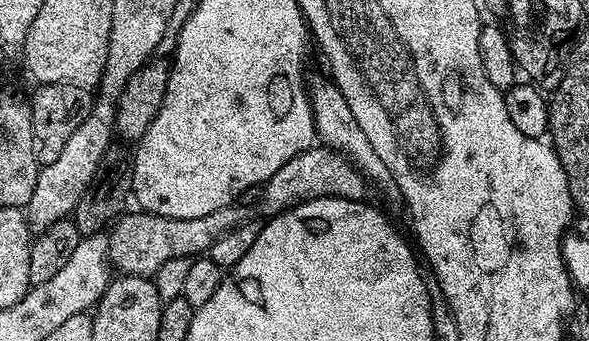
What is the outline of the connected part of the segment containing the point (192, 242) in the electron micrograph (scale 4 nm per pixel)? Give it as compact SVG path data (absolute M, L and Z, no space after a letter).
M242 205L216 208L216 212L208 212L208 216L200 216L192 220L176 220L145 212L123 213L113 223L108 234L108 261L119 275L152 276L158 271L160 264L165 264L168 260L205 255L212 248L212 244L220 240L220 236L251 221L252 214L249 208Z

